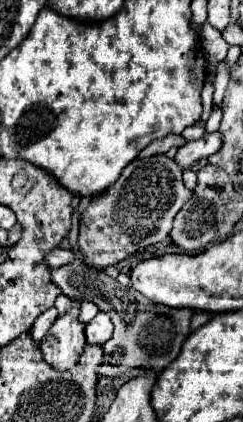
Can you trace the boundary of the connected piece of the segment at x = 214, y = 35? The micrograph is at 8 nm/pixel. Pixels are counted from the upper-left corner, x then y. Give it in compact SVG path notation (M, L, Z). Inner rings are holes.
M203 23L203 33L201 33L201 47L209 59L209 63L221 63L227 57L227 41L223 39L221 31L211 27L209 23Z

